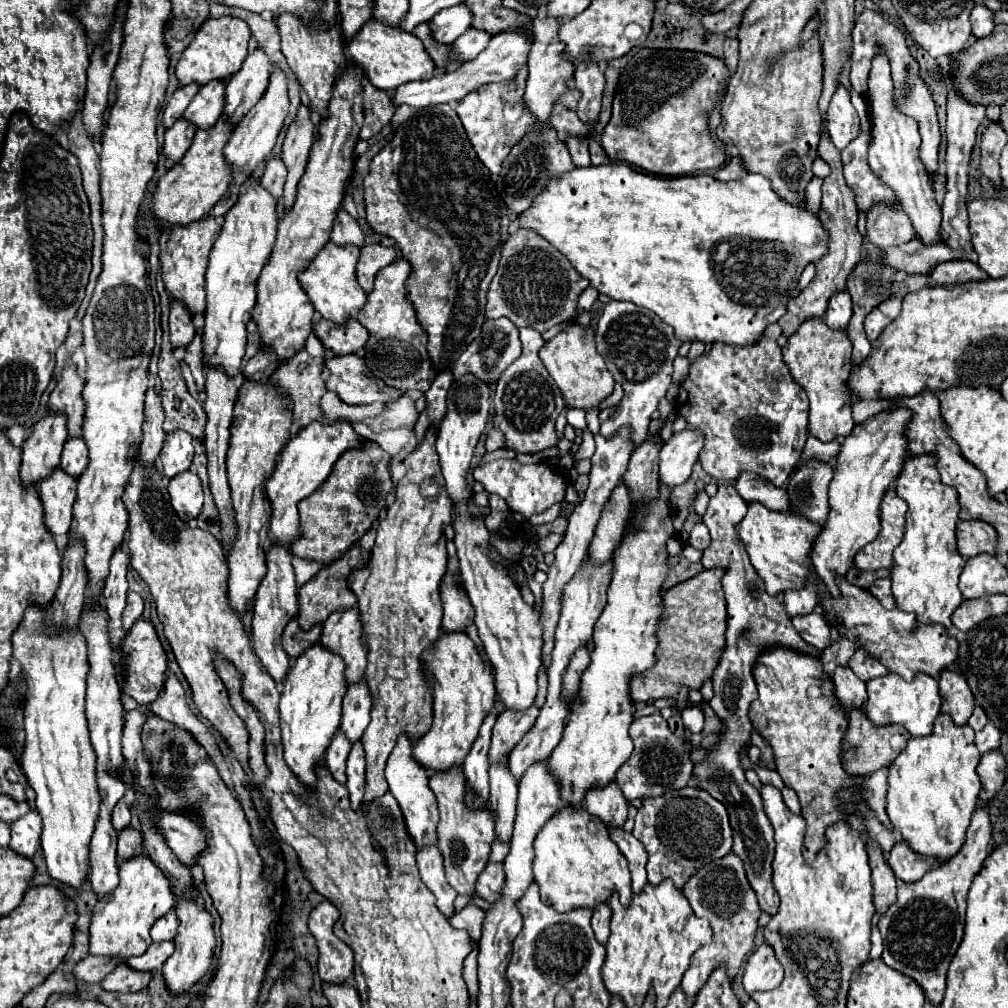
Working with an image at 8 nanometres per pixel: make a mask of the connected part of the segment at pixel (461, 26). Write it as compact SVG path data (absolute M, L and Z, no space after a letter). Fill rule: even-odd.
M454 5L448 7L440 13L434 15L434 19L430 21L434 39L440 43L454 43L454 39L458 39L470 25L472 25L472 11L468 5Z

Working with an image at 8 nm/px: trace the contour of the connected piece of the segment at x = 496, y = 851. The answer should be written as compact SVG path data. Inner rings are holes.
M494 841L492 843L492 853L490 853L490 861L504 861L506 855L510 851L510 843L502 843L502 841Z

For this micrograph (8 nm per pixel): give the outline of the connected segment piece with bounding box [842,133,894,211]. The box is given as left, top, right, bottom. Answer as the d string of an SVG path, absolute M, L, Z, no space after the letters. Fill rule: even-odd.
M860 133L860 137L856 137L842 151L844 177L848 187L856 193L856 205L860 211L868 211L876 201L886 201L894 205L894 195L890 195L890 187L882 185L882 181L868 167L868 145L870 135Z

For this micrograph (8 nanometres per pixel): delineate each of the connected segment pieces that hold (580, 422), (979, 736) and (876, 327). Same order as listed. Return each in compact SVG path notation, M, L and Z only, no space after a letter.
M568 409L566 411L566 419L568 419L568 423L572 425L572 427L576 427L576 429L586 429L588 425L586 425L586 413L584 411L578 411L578 409Z
M988 721L986 727L976 733L976 747L980 749L980 753L1000 747L1000 731L992 721Z
M880 309L870 311L870 313L866 315L866 319L864 319L864 329L866 329L868 339L870 339L870 341L876 341L878 335L882 333L882 329L884 329L886 325L890 325L890 323L892 323L892 319L886 317Z

